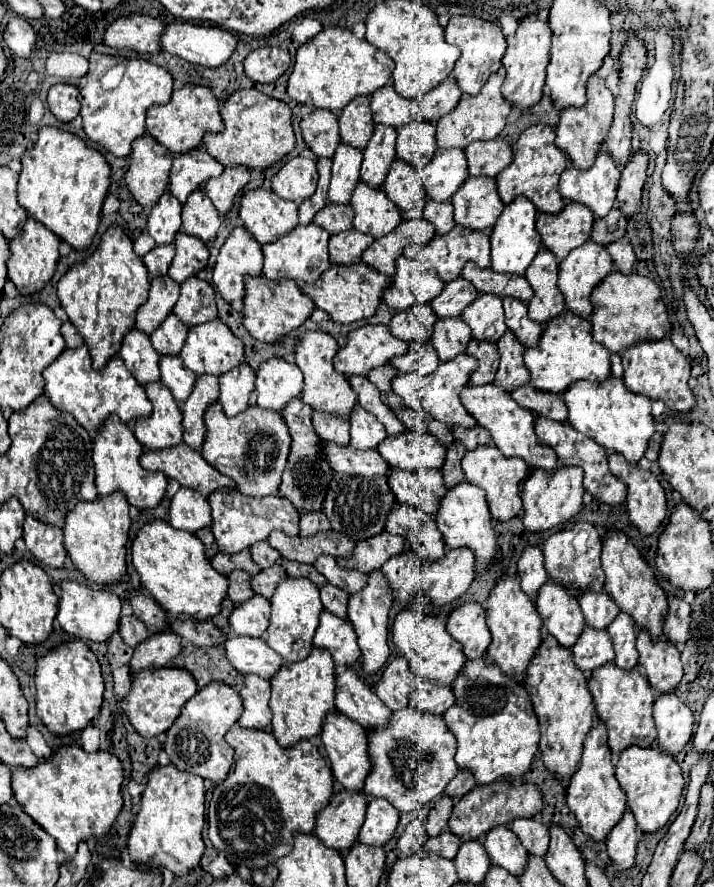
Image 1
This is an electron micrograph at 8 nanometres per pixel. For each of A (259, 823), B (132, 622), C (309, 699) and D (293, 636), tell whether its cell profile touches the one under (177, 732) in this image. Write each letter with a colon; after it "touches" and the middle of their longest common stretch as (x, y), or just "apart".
A: touches (233, 753)
B: apart
C: apart
D: apart

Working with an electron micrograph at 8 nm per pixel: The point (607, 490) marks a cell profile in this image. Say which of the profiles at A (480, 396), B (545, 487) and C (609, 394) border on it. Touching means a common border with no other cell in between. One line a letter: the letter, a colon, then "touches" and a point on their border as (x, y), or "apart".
A: touches (543, 444)
B: touches (581, 471)
C: touches (587, 436)

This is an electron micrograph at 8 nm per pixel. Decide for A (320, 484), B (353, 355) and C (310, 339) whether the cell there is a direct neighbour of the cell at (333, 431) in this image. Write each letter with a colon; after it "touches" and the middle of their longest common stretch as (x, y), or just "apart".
A: touches (314, 428)
B: apart
C: touches (331, 415)

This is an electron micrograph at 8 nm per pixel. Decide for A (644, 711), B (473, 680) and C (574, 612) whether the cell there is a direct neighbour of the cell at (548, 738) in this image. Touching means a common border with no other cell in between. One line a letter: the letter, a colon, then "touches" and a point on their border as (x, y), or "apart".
A: touches (592, 698)
B: touches (535, 715)
C: touches (556, 641)

